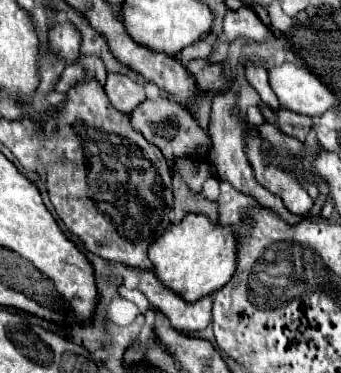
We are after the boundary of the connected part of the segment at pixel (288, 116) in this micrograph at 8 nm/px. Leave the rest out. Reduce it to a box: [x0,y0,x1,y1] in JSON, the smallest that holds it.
[259,104,313,142]

